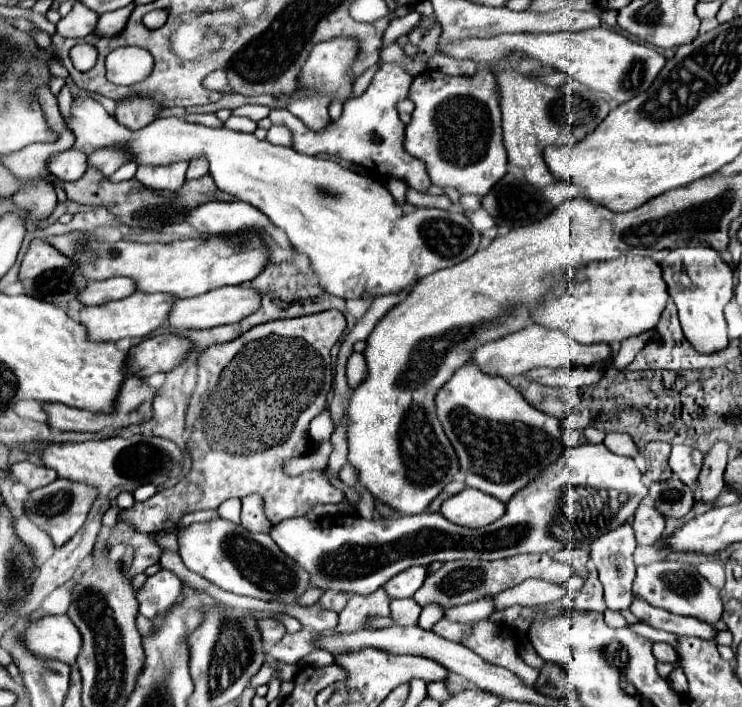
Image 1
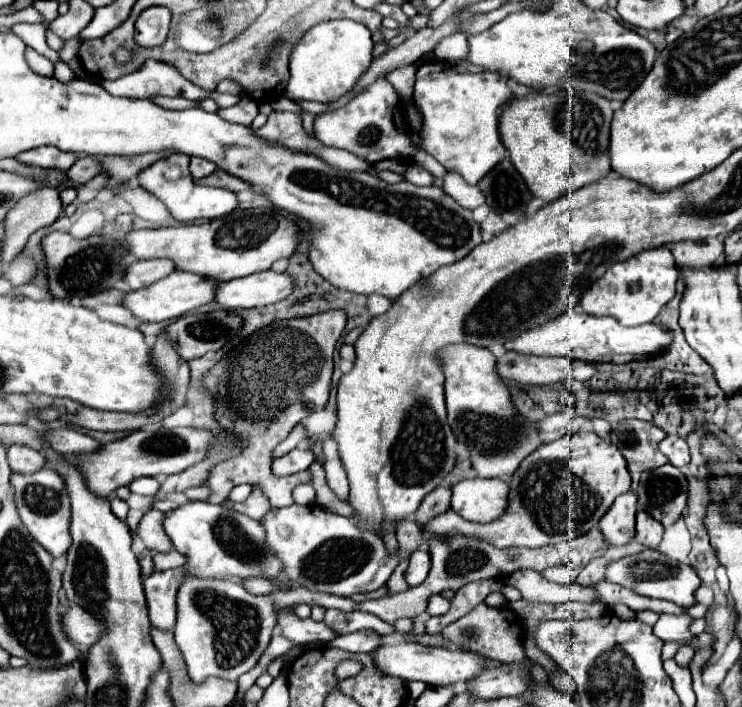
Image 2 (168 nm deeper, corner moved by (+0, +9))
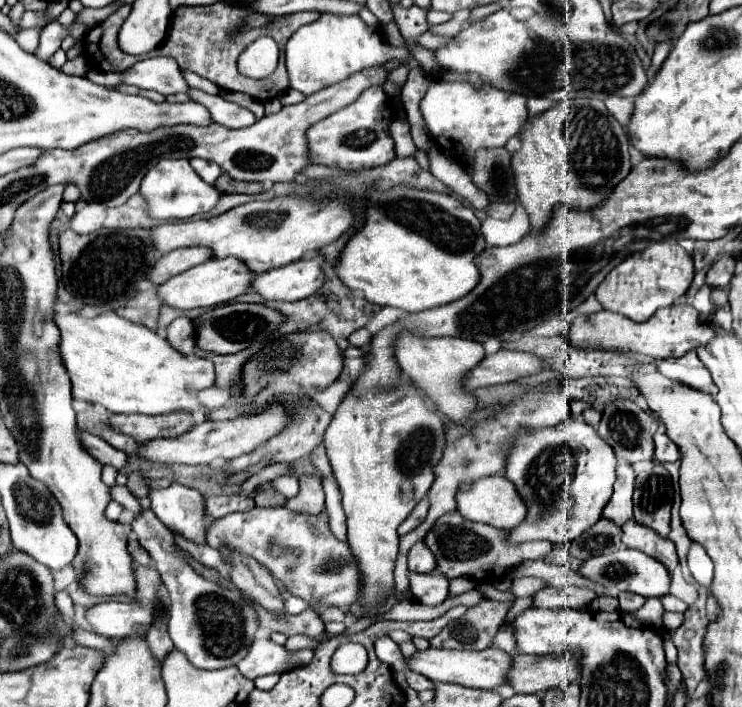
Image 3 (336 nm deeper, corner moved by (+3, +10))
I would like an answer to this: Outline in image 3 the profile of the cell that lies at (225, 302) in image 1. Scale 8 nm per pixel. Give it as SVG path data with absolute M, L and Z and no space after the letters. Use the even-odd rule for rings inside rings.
M304 257L296 263L288 263L280 269L258 273L252 289L258 291L264 299L274 301L300 301L310 297L324 285L324 257Z

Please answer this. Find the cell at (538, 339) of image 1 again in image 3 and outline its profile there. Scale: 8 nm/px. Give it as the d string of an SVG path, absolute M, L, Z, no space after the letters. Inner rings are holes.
M670 305L658 309L648 321L642 323L634 323L628 317L612 311L584 315L572 323L566 337L578 347L588 347L588 341L596 341L608 349L620 349L622 353L638 353L652 359L672 359L682 357L688 351L696 351L700 345L708 345L714 335L716 331L710 317L696 311L692 305Z

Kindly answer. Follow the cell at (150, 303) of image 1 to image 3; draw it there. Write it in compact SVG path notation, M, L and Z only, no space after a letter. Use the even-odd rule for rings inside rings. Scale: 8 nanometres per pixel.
M212 257L210 261L196 265L180 275L168 279L164 285L158 287L158 295L162 297L162 301L166 305L178 307L178 309L214 307L214 305L230 303L236 297L248 293L250 285L252 285L252 277L256 277L256 273L252 273L248 269L248 265L244 265L244 261L240 261L238 257L224 257L224 259Z

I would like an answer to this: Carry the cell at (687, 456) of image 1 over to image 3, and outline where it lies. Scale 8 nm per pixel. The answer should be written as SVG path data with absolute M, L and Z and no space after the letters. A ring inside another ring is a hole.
M656 433L654 437L654 459L660 461L660 463L666 463L666 461L676 461L680 459L680 451L678 447L664 435L664 433Z

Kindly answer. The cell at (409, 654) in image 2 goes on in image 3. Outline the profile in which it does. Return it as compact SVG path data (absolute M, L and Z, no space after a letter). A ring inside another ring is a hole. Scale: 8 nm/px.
M426 649L418 651L412 659L408 659L412 671L422 673L430 681L438 683L458 683L462 687L476 687L476 689L496 689L508 683L508 671L512 669L512 655L500 649L484 649L484 651L444 651L444 649Z

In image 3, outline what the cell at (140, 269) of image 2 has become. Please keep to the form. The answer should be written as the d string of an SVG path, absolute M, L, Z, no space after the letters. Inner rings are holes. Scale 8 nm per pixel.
M184 247L184 249L176 249L172 253L162 255L156 265L150 271L150 281L154 285L162 285L164 281L168 281L170 277L188 271L190 267L196 267L204 261L208 261L212 257L212 253L208 253L208 249L200 249L200 247Z

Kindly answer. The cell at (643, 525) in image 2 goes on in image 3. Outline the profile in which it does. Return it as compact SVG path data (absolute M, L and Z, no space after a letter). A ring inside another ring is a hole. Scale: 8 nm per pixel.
M626 523L622 527L624 531L624 537L622 537L622 543L626 547L632 547L632 549L640 549L642 553L648 553L656 559L662 561L662 565L670 571L670 575L674 573L674 569L678 567L678 555L676 555L676 547L672 541L660 537L658 533L642 527L642 525L636 525L636 523Z

